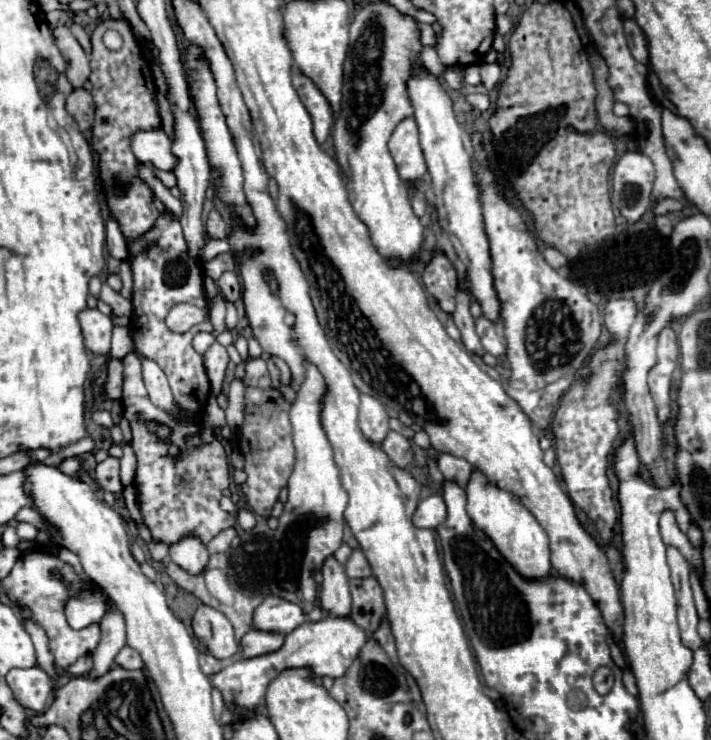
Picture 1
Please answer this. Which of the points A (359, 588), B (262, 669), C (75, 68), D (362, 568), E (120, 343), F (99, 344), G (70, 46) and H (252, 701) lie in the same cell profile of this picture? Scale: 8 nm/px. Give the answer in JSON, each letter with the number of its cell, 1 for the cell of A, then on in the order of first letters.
{"A":1,"B":2,"C":3,"D":4,"E":5,"F":6,"G":3,"H":2}

